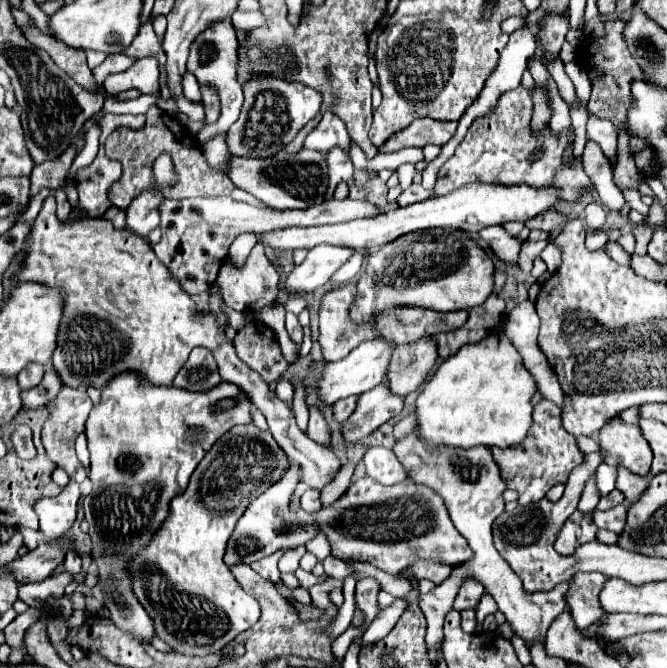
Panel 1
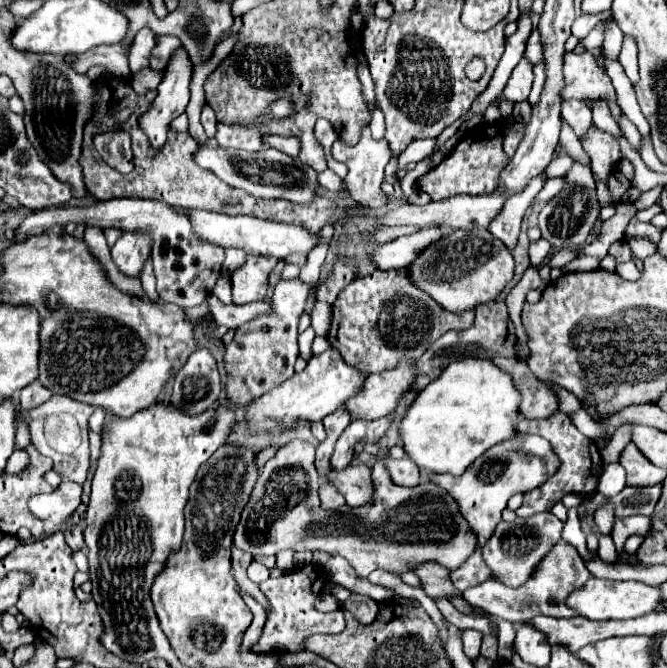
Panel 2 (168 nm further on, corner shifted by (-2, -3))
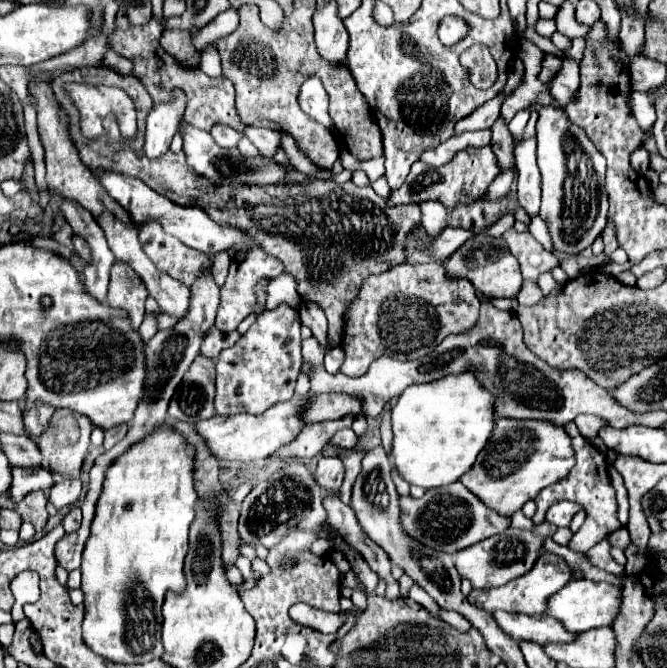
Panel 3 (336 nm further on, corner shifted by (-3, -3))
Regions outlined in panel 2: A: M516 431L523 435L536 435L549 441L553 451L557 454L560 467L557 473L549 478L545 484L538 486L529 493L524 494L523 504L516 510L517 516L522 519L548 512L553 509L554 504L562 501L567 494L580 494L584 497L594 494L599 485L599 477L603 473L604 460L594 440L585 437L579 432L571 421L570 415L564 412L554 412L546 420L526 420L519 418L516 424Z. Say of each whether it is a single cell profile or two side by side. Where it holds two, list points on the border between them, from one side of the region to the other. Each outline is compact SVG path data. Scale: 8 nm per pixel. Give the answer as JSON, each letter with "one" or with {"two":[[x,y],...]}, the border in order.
{"A":"one"}

